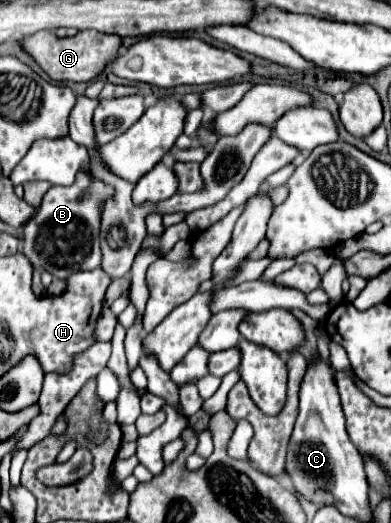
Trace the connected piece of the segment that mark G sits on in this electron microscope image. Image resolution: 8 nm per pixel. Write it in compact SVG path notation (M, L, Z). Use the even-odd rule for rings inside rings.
M44 30L44 32L38 32L38 34L24 38L22 44L52 80L90 82L108 70L108 62L114 62L120 56L122 38L110 36L104 32L100 34L96 30L84 30L72 38L58 38L54 32Z

